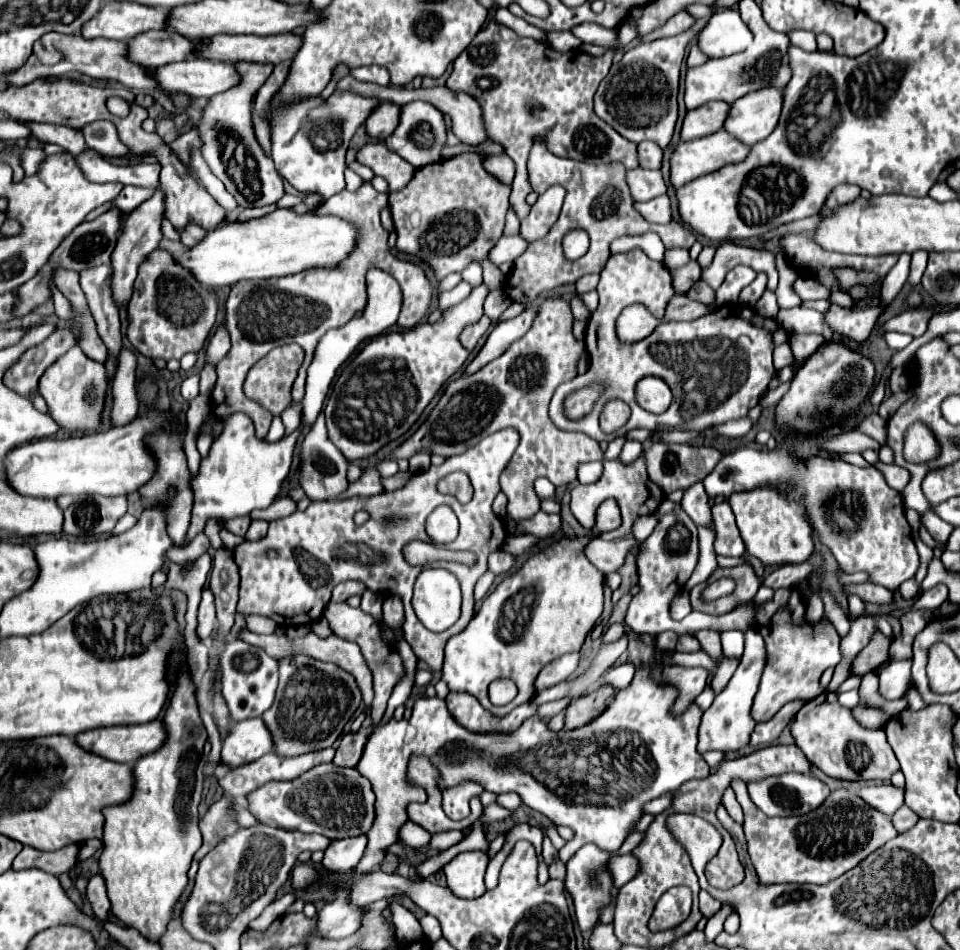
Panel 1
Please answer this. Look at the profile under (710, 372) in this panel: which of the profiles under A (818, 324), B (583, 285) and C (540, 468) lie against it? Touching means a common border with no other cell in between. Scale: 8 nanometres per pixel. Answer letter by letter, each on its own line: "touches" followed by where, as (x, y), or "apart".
A: touches (782, 326)
B: touches (598, 281)
C: touches (556, 425)

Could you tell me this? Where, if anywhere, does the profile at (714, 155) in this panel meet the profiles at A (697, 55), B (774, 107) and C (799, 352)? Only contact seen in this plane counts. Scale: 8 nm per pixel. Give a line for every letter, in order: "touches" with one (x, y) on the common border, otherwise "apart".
A: apart
B: touches (736, 137)
C: apart

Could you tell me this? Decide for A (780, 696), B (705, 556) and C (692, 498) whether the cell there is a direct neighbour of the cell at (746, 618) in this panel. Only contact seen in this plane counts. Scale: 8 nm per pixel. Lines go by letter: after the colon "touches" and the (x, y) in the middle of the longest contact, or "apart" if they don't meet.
A: touches (753, 612)
B: touches (698, 558)
C: touches (689, 517)

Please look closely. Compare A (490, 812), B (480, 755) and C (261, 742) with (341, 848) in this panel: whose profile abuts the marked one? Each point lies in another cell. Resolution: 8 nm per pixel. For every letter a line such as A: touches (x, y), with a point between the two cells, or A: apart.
A: apart
B: touches (363, 852)
C: apart

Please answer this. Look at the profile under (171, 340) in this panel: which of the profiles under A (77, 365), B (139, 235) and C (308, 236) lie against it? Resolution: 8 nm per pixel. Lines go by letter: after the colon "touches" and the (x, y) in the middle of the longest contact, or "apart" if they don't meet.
A: apart
B: touches (137, 274)
C: touches (193, 275)

